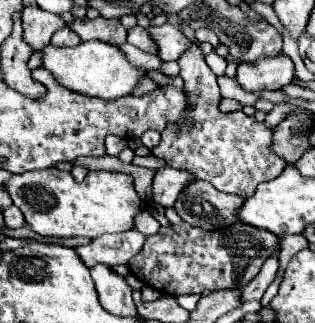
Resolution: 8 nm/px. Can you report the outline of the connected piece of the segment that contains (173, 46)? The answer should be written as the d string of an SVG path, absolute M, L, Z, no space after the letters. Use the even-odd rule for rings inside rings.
M168 21L160 27L150 27L148 33L152 35L152 39L156 39L158 55L164 61L178 61L180 55L192 45L192 41L178 27L170 25Z

